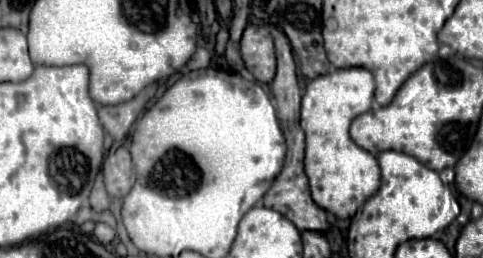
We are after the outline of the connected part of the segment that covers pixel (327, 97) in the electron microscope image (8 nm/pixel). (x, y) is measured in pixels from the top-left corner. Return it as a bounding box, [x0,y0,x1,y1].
[299,67,380,219]

